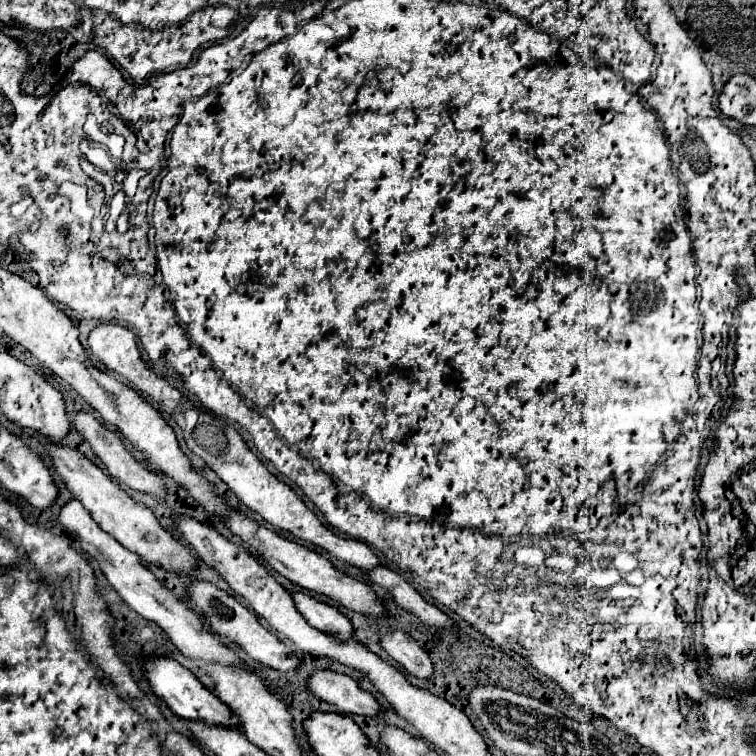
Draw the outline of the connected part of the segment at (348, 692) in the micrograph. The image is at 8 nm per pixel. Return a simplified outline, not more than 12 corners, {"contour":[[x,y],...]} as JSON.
{"contour":[[326,668],[306,688],[340,712],[374,716],[380,704],[356,680]]}

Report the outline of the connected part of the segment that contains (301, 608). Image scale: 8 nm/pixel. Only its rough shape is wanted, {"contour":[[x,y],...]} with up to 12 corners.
{"contour":[[290,592],[310,626],[352,638],[352,622],[306,592]]}

